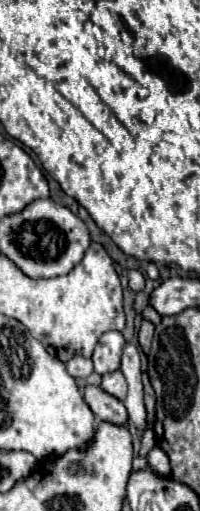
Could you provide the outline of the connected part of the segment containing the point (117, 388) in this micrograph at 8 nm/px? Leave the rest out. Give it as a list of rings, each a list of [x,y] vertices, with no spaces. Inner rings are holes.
[[[120,370],[116,372],[108,372],[102,376],[102,390],[106,390],[108,394],[116,396],[118,400],[124,402],[124,396],[128,394],[128,386],[126,386],[126,380],[124,380],[124,374]]]

